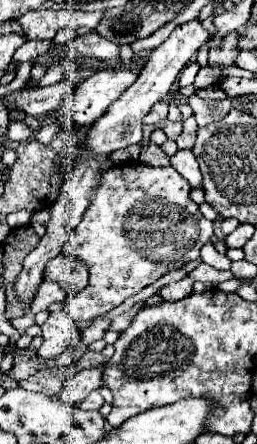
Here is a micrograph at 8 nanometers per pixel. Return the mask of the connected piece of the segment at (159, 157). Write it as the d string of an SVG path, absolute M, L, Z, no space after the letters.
M152 142L142 148L142 152L140 152L140 162L142 162L142 164L150 164L150 166L168 166L168 164L170 164L168 156L160 150L160 146L156 146L156 144L152 144Z

